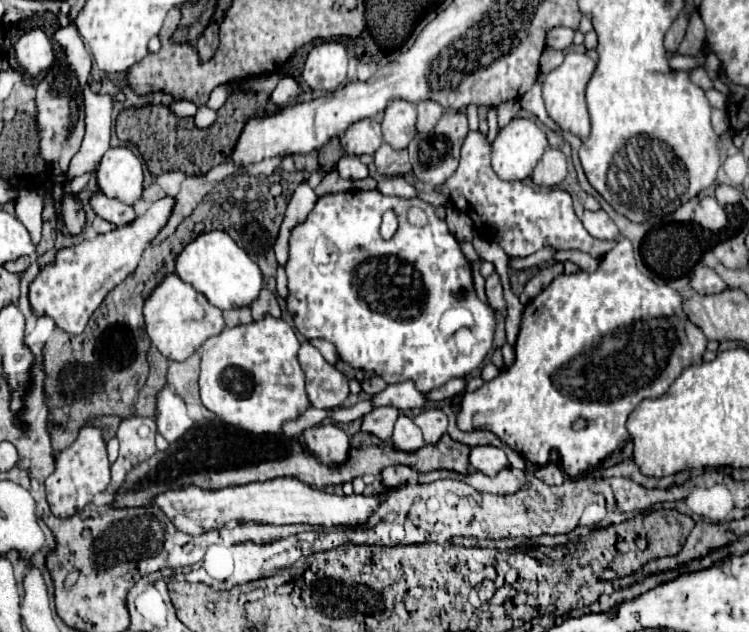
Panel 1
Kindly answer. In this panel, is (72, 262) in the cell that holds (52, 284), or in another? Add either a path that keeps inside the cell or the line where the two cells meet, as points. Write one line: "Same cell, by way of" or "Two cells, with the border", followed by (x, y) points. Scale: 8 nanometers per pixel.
Same cell, by way of (62, 273)

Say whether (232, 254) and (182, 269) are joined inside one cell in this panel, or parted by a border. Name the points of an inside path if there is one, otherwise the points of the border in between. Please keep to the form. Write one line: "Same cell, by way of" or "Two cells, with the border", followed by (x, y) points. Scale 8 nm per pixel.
Same cell, by way of (208, 256)

